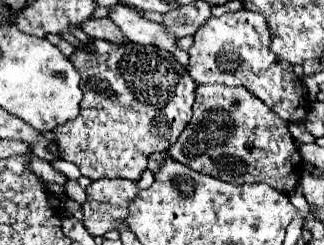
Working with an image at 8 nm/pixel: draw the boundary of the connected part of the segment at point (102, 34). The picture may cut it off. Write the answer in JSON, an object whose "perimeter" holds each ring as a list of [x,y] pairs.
{"perimeter":[[[101,18],[101,20],[85,20],[81,26],[79,26],[87,36],[91,36],[93,40],[97,38],[103,38],[103,40],[109,40],[109,42],[115,42],[115,44],[123,44],[123,34],[119,32],[119,28],[115,28],[115,24],[111,24],[111,20],[107,18]]]}

